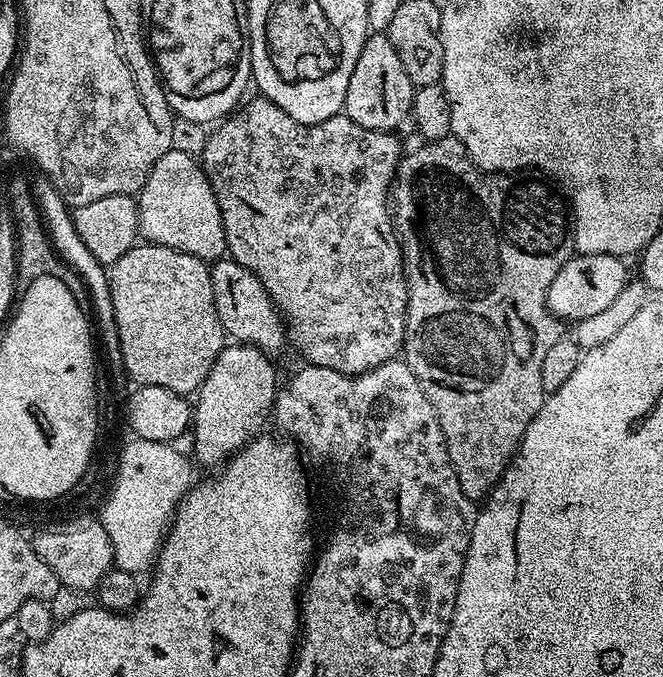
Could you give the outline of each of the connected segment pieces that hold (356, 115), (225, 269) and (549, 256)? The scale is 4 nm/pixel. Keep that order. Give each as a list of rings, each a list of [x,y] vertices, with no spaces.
[[[372,32],[362,46],[362,54],[358,54],[358,62],[354,62],[354,74],[350,74],[350,86],[346,86],[342,112],[366,130],[392,132],[403,120],[409,119],[413,91],[414,86],[410,78],[406,78],[406,70],[402,70],[402,61],[399,60],[398,54],[394,54],[394,46],[390,46],[388,35],[383,32]]]
[[[221,258],[211,265],[210,282],[214,290],[214,310],[218,310],[218,322],[233,341],[251,344],[269,354],[286,348],[286,325],[258,278],[254,278],[246,266],[231,258]]]
[[[451,134],[442,140],[424,142],[421,145],[417,152],[412,152],[409,156],[407,153],[401,159],[390,193],[392,227],[396,239],[400,241],[400,253],[404,256],[404,277],[408,279],[408,309],[404,323],[402,359],[414,374],[414,378],[418,378],[438,418],[438,426],[444,435],[448,457],[462,494],[469,502],[480,502],[491,494],[504,471],[508,469],[526,434],[526,426],[530,426],[530,422],[534,422],[534,418],[539,416],[544,408],[546,393],[542,390],[542,361],[546,358],[550,346],[562,339],[561,321],[548,311],[548,291],[558,270],[562,270],[562,266],[566,266],[566,262],[574,255],[574,232],[570,227],[565,197],[559,191],[551,192],[543,179],[520,180],[524,178],[516,174],[482,172]]]

